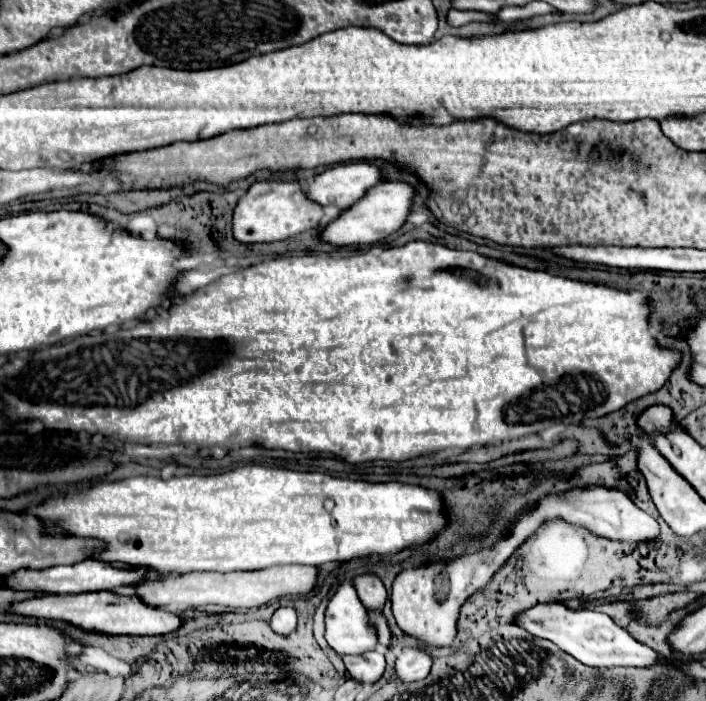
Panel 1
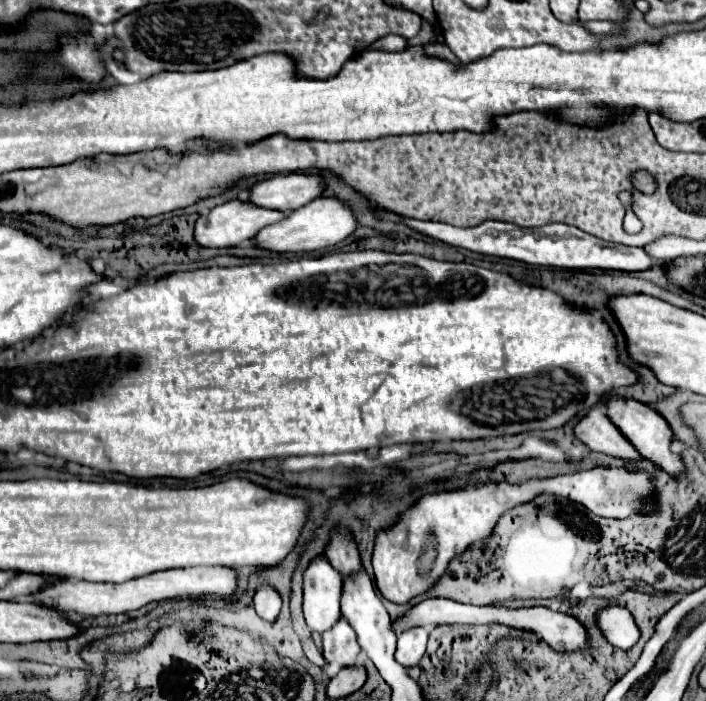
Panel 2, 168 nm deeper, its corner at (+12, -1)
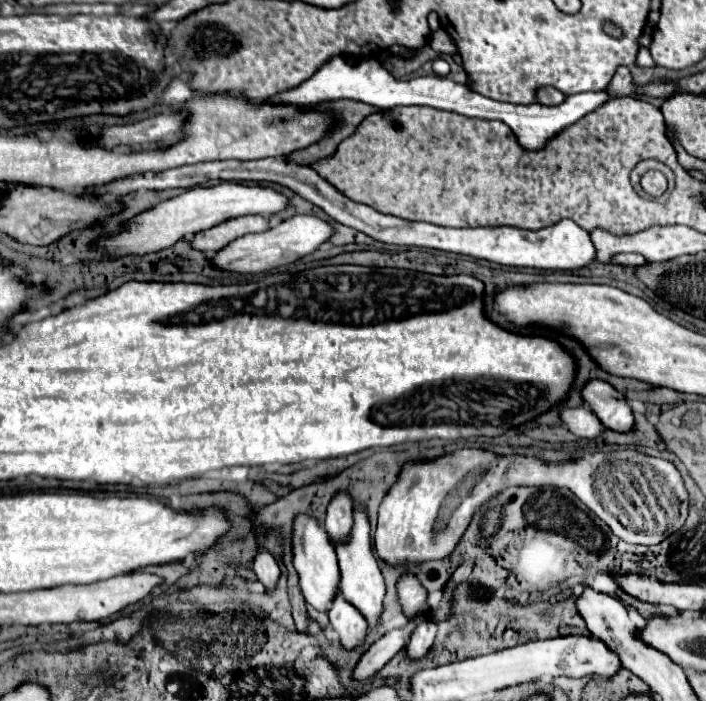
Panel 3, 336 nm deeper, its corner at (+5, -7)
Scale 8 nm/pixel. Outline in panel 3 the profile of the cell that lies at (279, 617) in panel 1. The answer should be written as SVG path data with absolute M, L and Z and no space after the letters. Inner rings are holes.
M259 552L253 560L253 572L257 574L257 580L269 590L273 586L277 586L279 582L279 576L281 576L281 570L277 566L277 560L269 554L269 552Z

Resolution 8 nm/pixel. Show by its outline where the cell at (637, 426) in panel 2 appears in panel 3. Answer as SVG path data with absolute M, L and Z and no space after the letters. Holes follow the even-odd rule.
M591 380L581 394L605 428L615 432L631 432L635 428L635 416L627 398L611 384Z

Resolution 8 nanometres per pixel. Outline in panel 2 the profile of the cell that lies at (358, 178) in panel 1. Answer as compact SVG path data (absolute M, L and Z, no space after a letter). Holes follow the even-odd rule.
M278 174L248 188L248 202L290 214L322 194L322 178L312 174Z

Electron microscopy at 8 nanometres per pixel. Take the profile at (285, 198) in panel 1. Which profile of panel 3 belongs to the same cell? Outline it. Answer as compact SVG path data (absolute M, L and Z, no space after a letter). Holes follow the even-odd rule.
M241 216L235 220L227 220L223 224L217 224L209 230L197 232L193 238L193 248L201 252L219 252L229 242L253 234L253 232L265 232L269 230L269 220L263 216Z

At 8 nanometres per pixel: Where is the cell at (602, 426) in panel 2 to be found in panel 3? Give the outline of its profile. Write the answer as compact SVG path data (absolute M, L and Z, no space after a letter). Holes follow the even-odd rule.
M581 406L581 408L563 408L561 410L561 420L563 420L563 424L567 424L567 428L577 438L593 440L593 438L601 436L601 432L603 432L603 424L593 414L593 410L587 408L587 406Z

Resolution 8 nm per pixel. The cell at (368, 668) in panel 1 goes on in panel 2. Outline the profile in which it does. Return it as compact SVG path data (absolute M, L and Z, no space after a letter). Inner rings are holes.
M344 618L324 632L324 658L328 662L338 662L340 666L358 666L360 664L360 644L356 642L356 632Z

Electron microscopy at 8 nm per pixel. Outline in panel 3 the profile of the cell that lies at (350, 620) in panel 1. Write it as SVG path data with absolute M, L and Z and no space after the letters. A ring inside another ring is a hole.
M297 516L293 524L293 564L299 572L299 586L309 606L319 612L329 612L335 596L339 594L341 570L337 566L337 554L331 540L327 540L327 532L319 526L311 516Z

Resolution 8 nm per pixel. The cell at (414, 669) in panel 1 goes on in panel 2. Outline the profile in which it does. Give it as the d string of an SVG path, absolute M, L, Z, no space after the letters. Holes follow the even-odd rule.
M412 628L408 632L398 634L398 648L396 648L396 660L402 666L416 666L424 652L428 642L428 630L426 628Z

